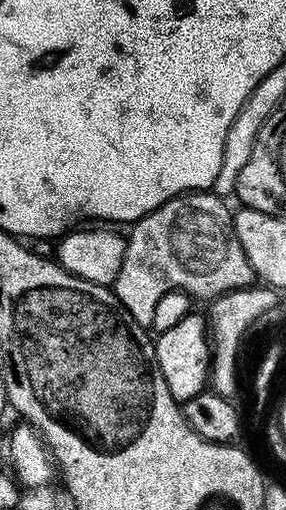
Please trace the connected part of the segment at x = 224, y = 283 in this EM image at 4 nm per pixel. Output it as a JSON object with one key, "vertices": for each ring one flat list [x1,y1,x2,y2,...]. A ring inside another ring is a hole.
{"vertices":[[215,192,180,194,131,223,132,235,127,235,122,272,118,272,114,289,139,326,151,327,158,300,172,290,184,291,196,300,211,300,257,281,238,244,233,211,224,202]]}

